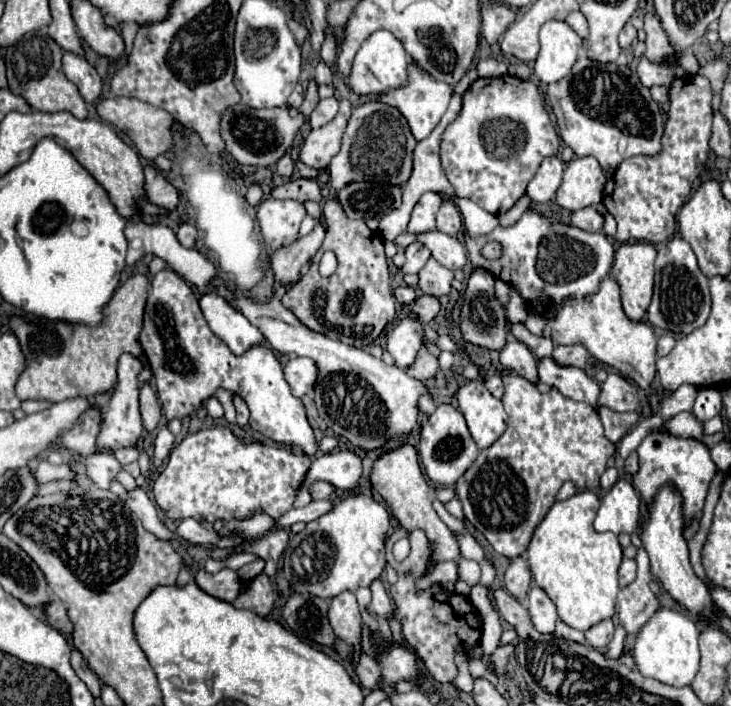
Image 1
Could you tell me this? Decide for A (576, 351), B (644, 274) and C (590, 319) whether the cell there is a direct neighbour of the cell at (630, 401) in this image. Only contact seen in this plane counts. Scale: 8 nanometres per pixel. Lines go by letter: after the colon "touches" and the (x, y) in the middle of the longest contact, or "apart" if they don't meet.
A: apart
B: apart
C: touches (622, 375)

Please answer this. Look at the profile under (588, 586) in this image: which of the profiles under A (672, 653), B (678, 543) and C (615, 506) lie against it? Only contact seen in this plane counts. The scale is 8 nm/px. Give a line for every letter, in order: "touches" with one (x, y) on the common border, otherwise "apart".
A: apart
B: apart
C: touches (594, 519)

